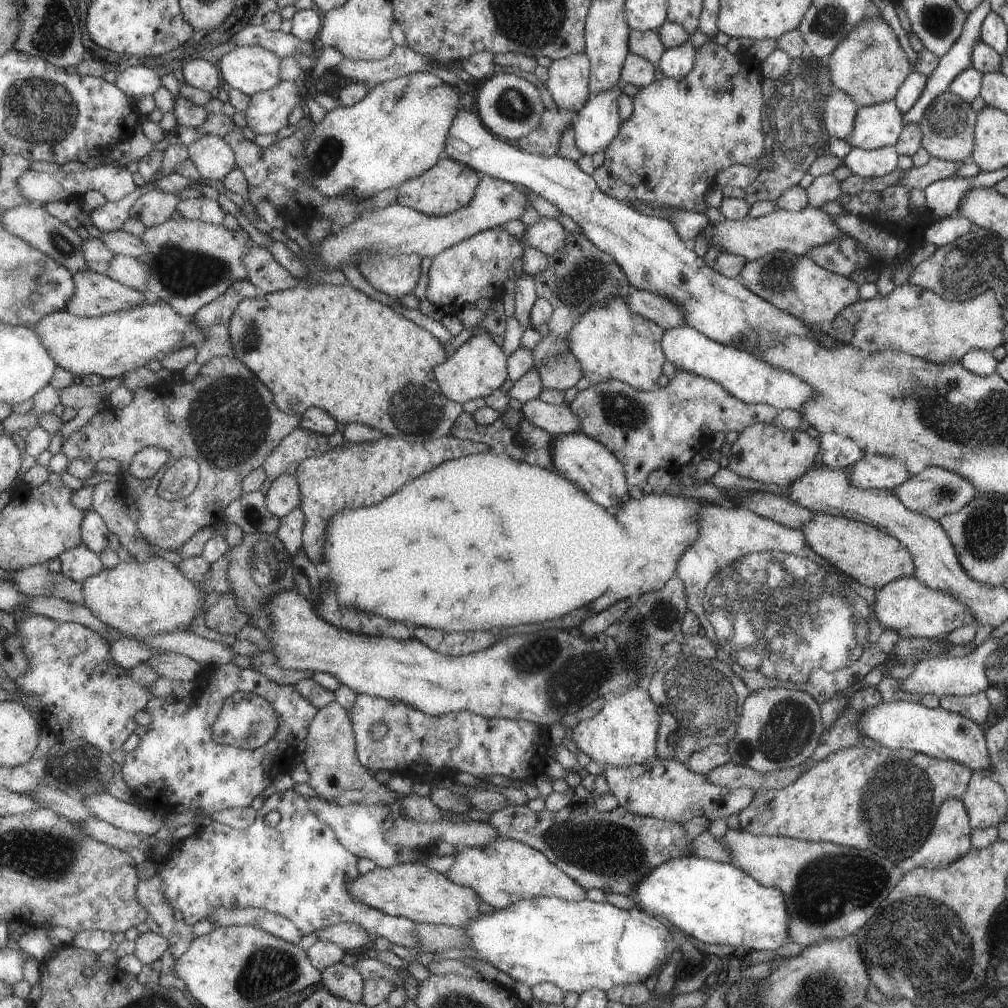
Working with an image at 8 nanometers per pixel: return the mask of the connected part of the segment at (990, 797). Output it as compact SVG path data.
M981 770L973 771L971 782L962 799L973 829L982 830L998 827L1003 819L1007 817L1007 793L1005 788L1002 788L1002 785L998 782L994 782L994 778L984 775Z

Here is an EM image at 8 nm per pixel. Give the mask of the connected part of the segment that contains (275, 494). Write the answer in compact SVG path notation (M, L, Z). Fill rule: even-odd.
M282 475L273 480L265 494L268 510L279 519L288 516L301 503L302 492L296 475Z

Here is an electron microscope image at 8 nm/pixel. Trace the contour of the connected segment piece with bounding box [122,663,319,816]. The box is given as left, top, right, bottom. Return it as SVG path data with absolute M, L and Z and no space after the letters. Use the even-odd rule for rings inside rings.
M234 663L205 667L204 688L196 688L181 699L167 701L152 698L148 704L151 722L148 732L140 737L136 751L126 756L122 767L124 779L143 796L149 798L150 808L170 813L186 813L202 809L220 812L226 808L246 808L252 800L270 786L272 776L286 772L298 754L298 744L310 730L319 709L304 698L295 686L279 685L258 669L241 668ZM236 691L261 694L279 714L279 727L274 736L257 749L241 749L219 745L212 740L212 723L219 716L225 700Z

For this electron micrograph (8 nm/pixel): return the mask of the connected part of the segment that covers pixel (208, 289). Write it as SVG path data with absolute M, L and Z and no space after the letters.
M170 218L161 225L148 227L144 234L140 235L140 238L148 247L147 253L138 258L144 263L149 276L146 302L169 302L185 317L192 318L202 306L212 302L218 296L222 296L229 287L232 287L233 282L249 276L249 270L245 267L244 258L245 255L249 254L252 242L248 238L248 233L242 228L232 230L224 227L222 223L210 224L201 220L175 220Z

